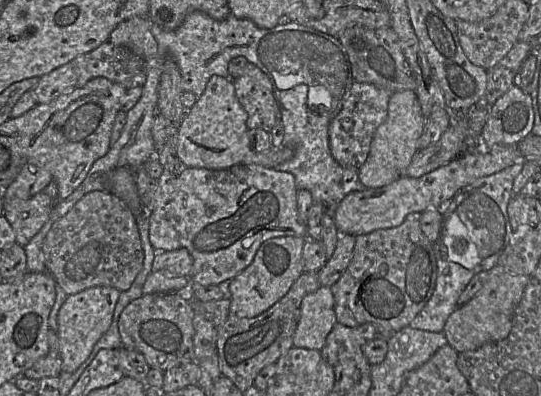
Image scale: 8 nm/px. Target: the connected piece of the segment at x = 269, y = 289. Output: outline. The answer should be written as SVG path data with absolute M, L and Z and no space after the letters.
M283 236L264 241L251 264L230 281L230 314L253 318L280 300L304 272L303 247L307 238Z

